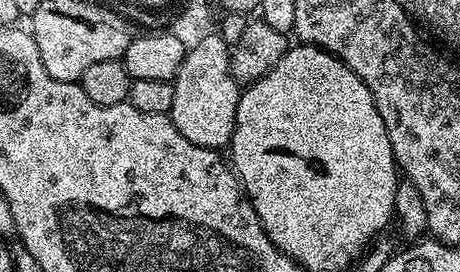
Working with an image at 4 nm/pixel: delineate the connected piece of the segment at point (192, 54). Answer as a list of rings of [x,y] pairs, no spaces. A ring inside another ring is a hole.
[[[206,34],[200,38],[200,42],[195,47],[186,50],[186,57],[182,60],[180,70],[174,75],[172,110],[168,113],[168,120],[174,125],[175,132],[179,132],[182,139],[195,148],[225,149],[234,133],[240,85],[235,82],[230,69],[230,50],[231,45],[226,44],[220,34],[214,34],[214,36]]]

